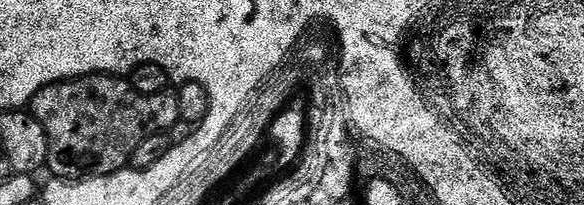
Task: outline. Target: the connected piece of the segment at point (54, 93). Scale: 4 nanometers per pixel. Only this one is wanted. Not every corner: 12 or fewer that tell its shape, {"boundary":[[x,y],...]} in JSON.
{"boundary":[[119,75],[32,99],[59,179],[108,177],[179,119]]}

